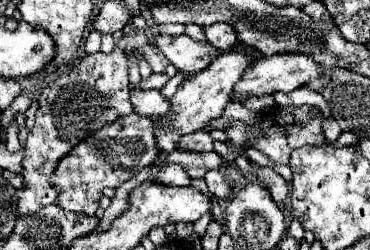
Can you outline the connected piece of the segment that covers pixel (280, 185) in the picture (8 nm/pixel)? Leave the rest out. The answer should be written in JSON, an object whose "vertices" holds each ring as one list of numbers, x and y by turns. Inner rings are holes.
{"vertices":[[256,166,256,176,258,176,260,182,264,182,270,188,274,202,284,202,286,200,286,196,288,196,288,182,280,174,276,174,270,168]]}

